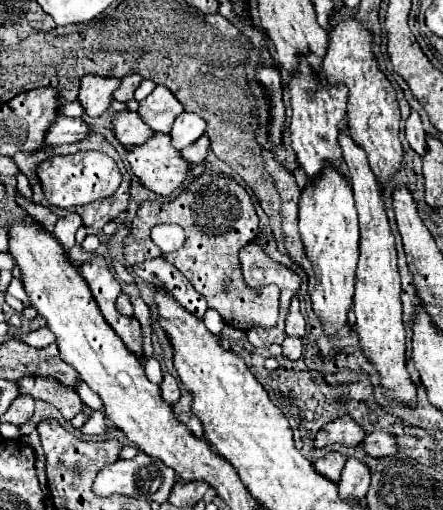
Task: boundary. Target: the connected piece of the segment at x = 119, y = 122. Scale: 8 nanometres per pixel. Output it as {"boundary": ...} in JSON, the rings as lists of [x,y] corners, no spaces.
{"boundary":[[[122,111],[116,113],[114,119],[114,133],[120,143],[126,147],[138,147],[144,145],[150,137],[156,135],[156,131],[144,123],[144,119],[136,111]]]}

